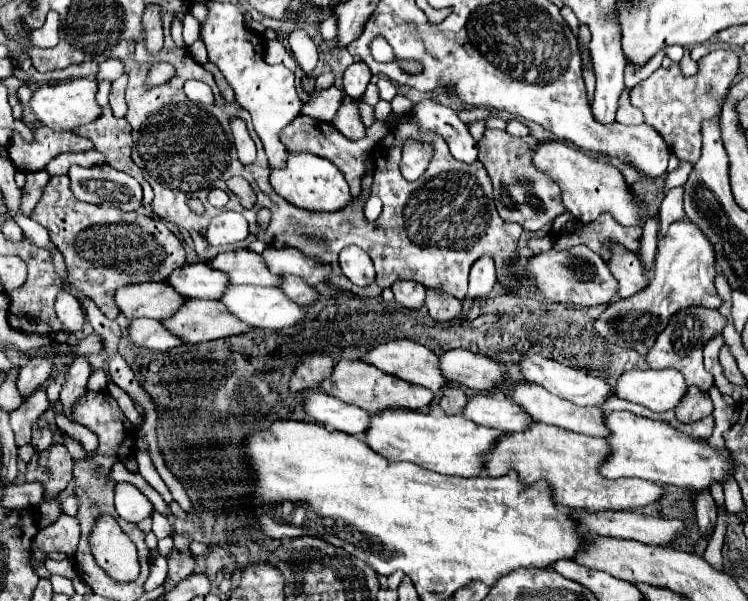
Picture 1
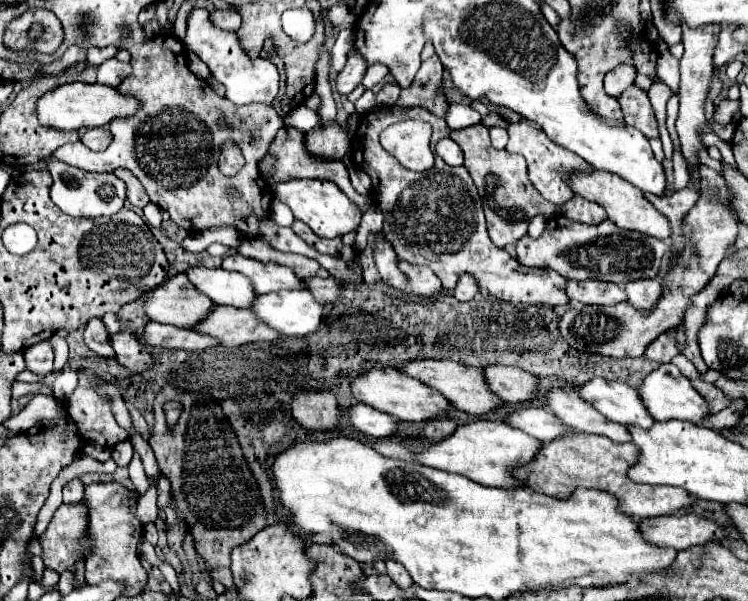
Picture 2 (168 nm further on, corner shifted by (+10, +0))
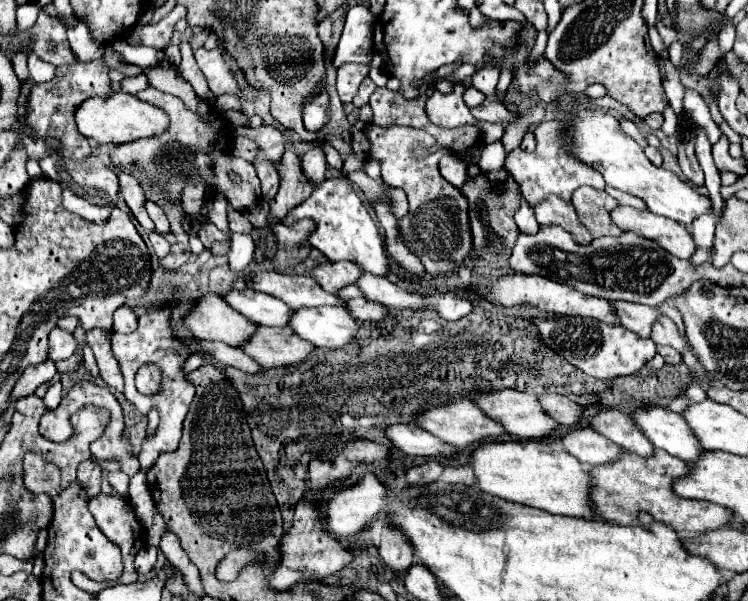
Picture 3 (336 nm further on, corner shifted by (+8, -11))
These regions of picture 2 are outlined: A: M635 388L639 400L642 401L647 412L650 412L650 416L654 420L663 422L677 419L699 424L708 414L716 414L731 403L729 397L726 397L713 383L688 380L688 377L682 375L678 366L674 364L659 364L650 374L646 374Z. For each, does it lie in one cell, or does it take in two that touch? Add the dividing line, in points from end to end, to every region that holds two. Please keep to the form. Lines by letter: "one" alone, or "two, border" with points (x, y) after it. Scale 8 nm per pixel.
A: two, border (691, 381), (691, 386), (705, 400), (709, 413)

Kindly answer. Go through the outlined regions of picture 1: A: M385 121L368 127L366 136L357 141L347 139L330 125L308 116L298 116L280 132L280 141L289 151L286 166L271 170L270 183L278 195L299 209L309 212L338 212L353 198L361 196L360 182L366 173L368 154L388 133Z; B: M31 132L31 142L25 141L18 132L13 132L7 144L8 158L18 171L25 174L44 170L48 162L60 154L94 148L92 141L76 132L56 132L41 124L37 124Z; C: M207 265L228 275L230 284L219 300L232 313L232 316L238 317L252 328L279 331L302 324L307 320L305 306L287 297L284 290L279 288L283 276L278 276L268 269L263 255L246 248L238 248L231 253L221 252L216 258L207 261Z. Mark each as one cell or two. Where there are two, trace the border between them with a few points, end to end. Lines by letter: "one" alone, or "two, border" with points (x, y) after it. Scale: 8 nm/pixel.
A: two, border (289, 152), (312, 152), (329, 160), (340, 171), (353, 197)
B: one
C: two, border (230, 284), (242, 283), (278, 287)

